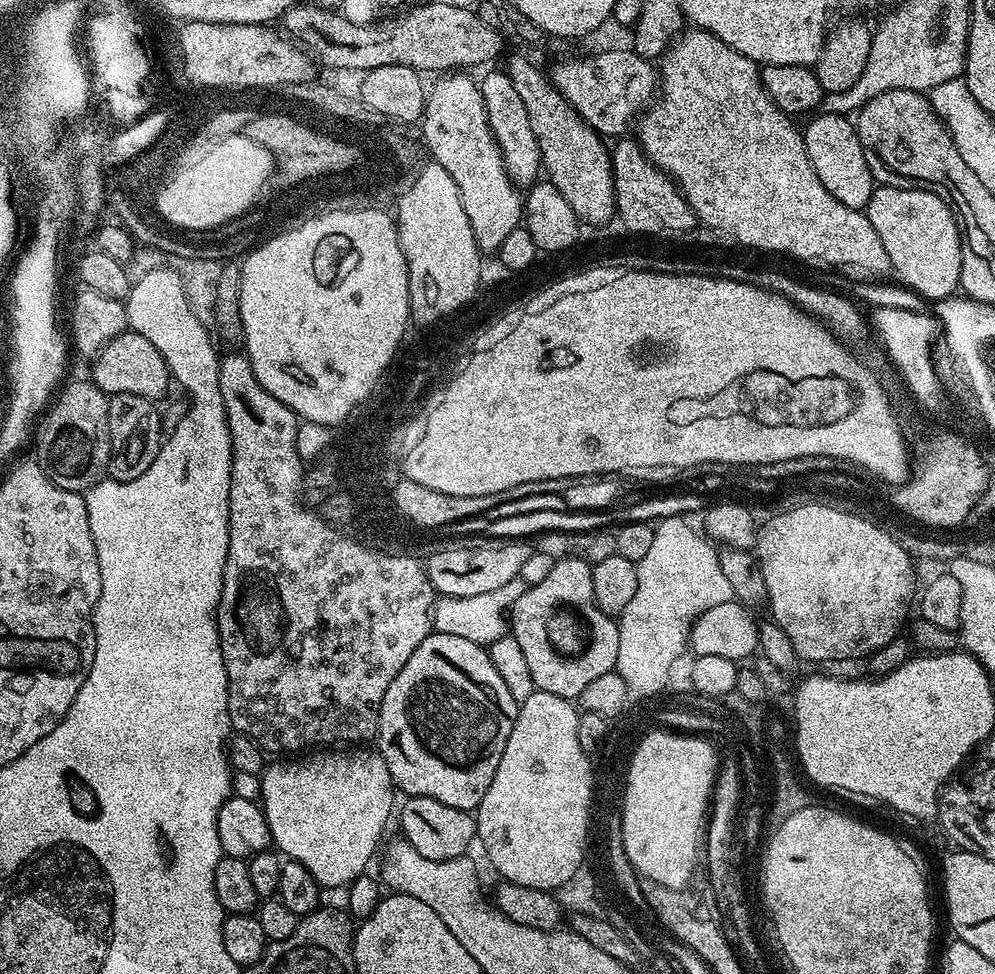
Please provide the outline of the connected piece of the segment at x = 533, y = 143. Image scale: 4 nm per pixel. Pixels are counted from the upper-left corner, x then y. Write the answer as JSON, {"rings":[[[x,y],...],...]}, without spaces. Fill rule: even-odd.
{"rings":[[[500,70],[479,77],[478,83],[486,106],[488,125],[500,148],[509,178],[517,186],[531,186],[537,183],[539,176],[536,175],[541,175],[542,172],[538,138],[534,138],[534,130],[530,130],[530,117],[526,114],[526,105],[518,95],[518,90],[514,90],[514,82],[510,82],[507,71]]]}

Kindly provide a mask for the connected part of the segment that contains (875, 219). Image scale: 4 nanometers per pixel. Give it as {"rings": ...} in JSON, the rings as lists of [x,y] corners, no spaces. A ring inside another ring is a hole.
{"rings":[[[873,187],[872,197],[866,209],[870,226],[878,230],[886,254],[890,254],[892,272],[900,275],[916,292],[921,292],[931,302],[941,302],[953,295],[960,288],[960,269],[965,267],[966,260],[960,257],[962,252],[962,228],[954,215],[948,201],[932,192],[917,188]]]}

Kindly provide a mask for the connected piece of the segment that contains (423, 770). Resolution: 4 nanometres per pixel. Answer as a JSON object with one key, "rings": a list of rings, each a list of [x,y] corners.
{"rings":[[[433,631],[410,654],[410,662],[398,670],[398,678],[390,682],[390,690],[382,698],[378,751],[390,770],[393,785],[399,791],[401,788],[405,797],[434,798],[446,802],[446,806],[472,812],[480,807],[490,782],[494,782],[494,770],[502,762],[502,750],[506,750],[506,738],[514,730],[518,713],[519,703],[502,682],[502,674],[498,674],[485,645]]]}

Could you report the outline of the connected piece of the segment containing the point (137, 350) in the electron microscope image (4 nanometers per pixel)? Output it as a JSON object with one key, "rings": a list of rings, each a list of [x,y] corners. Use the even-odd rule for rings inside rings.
{"rings":[[[125,330],[118,334],[102,351],[96,353],[91,364],[90,379],[106,394],[138,394],[153,402],[169,395],[170,373],[164,356],[150,343],[147,336],[137,332]]]}

